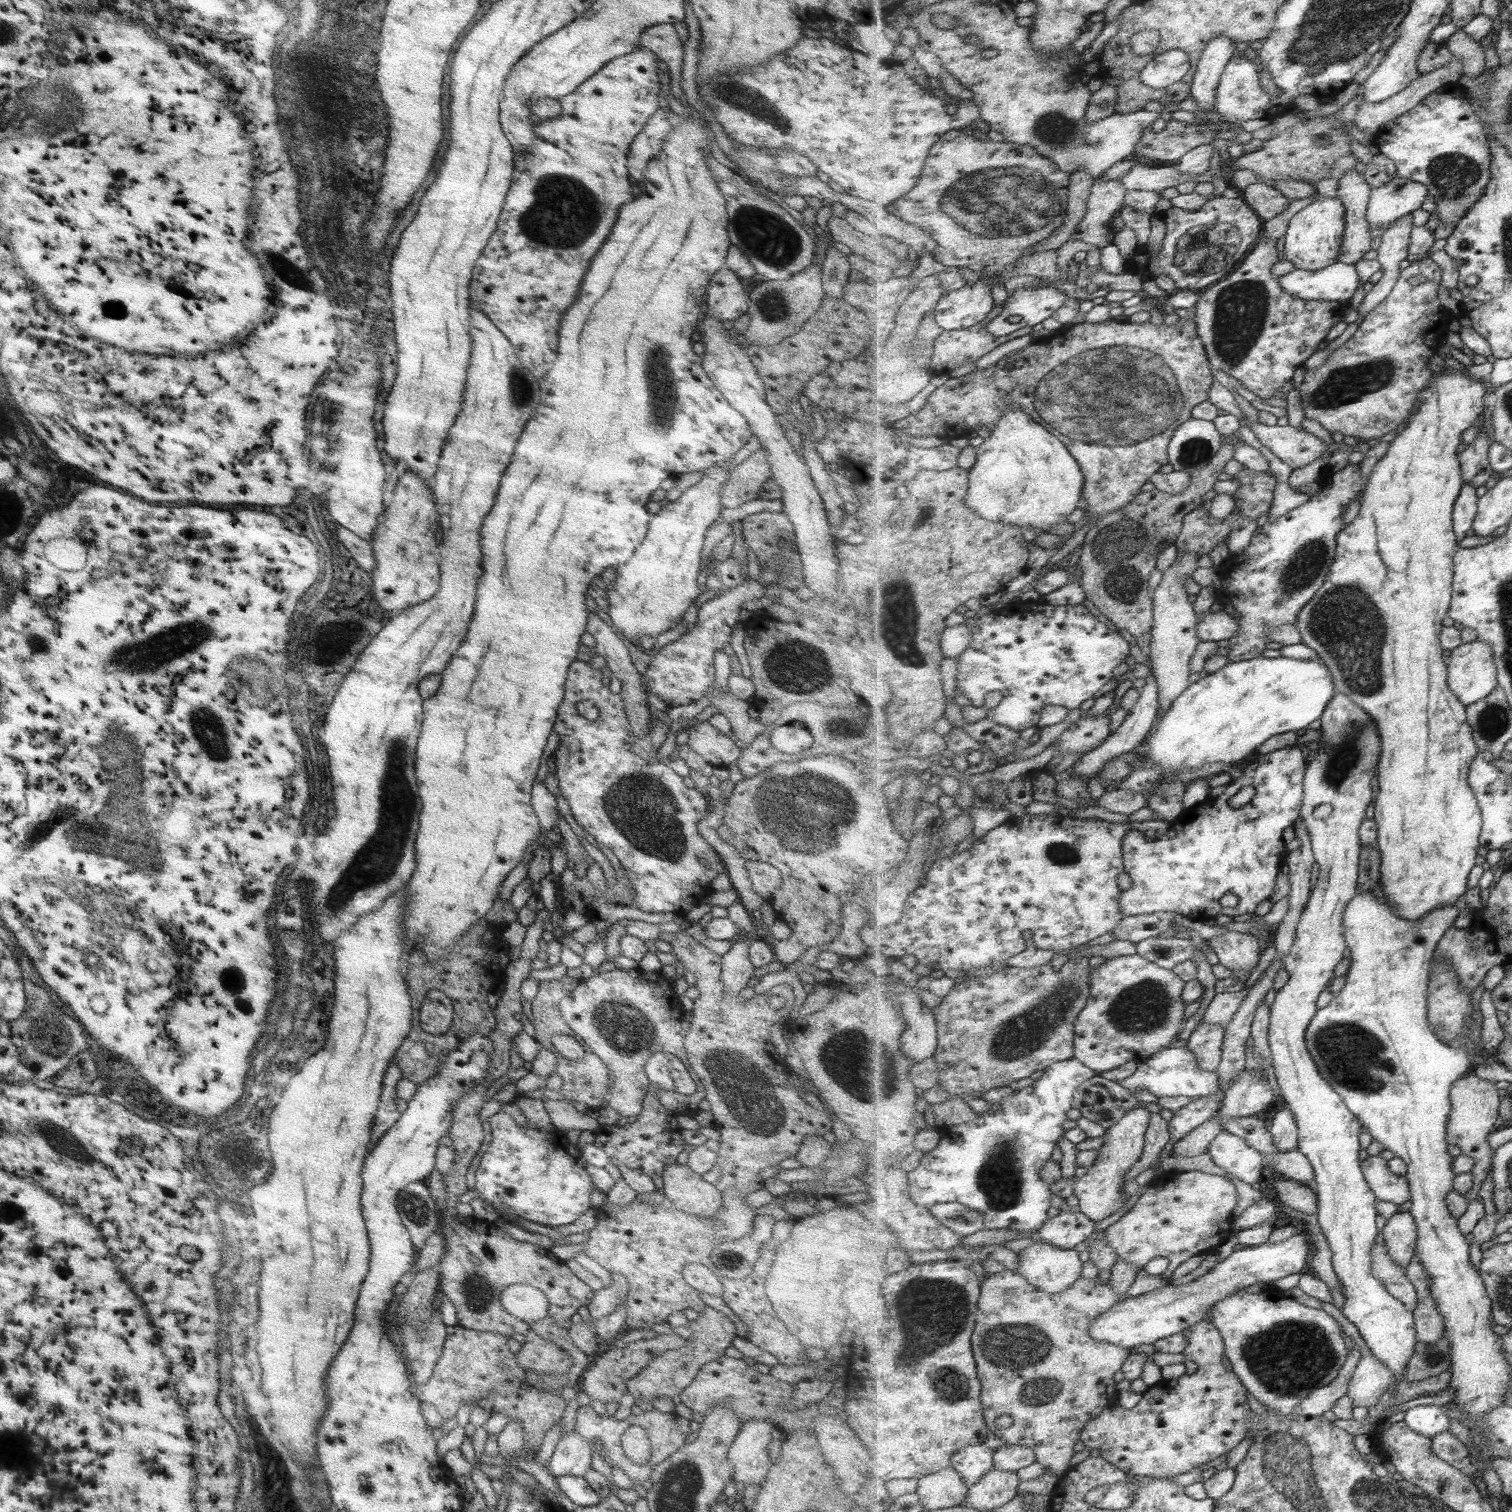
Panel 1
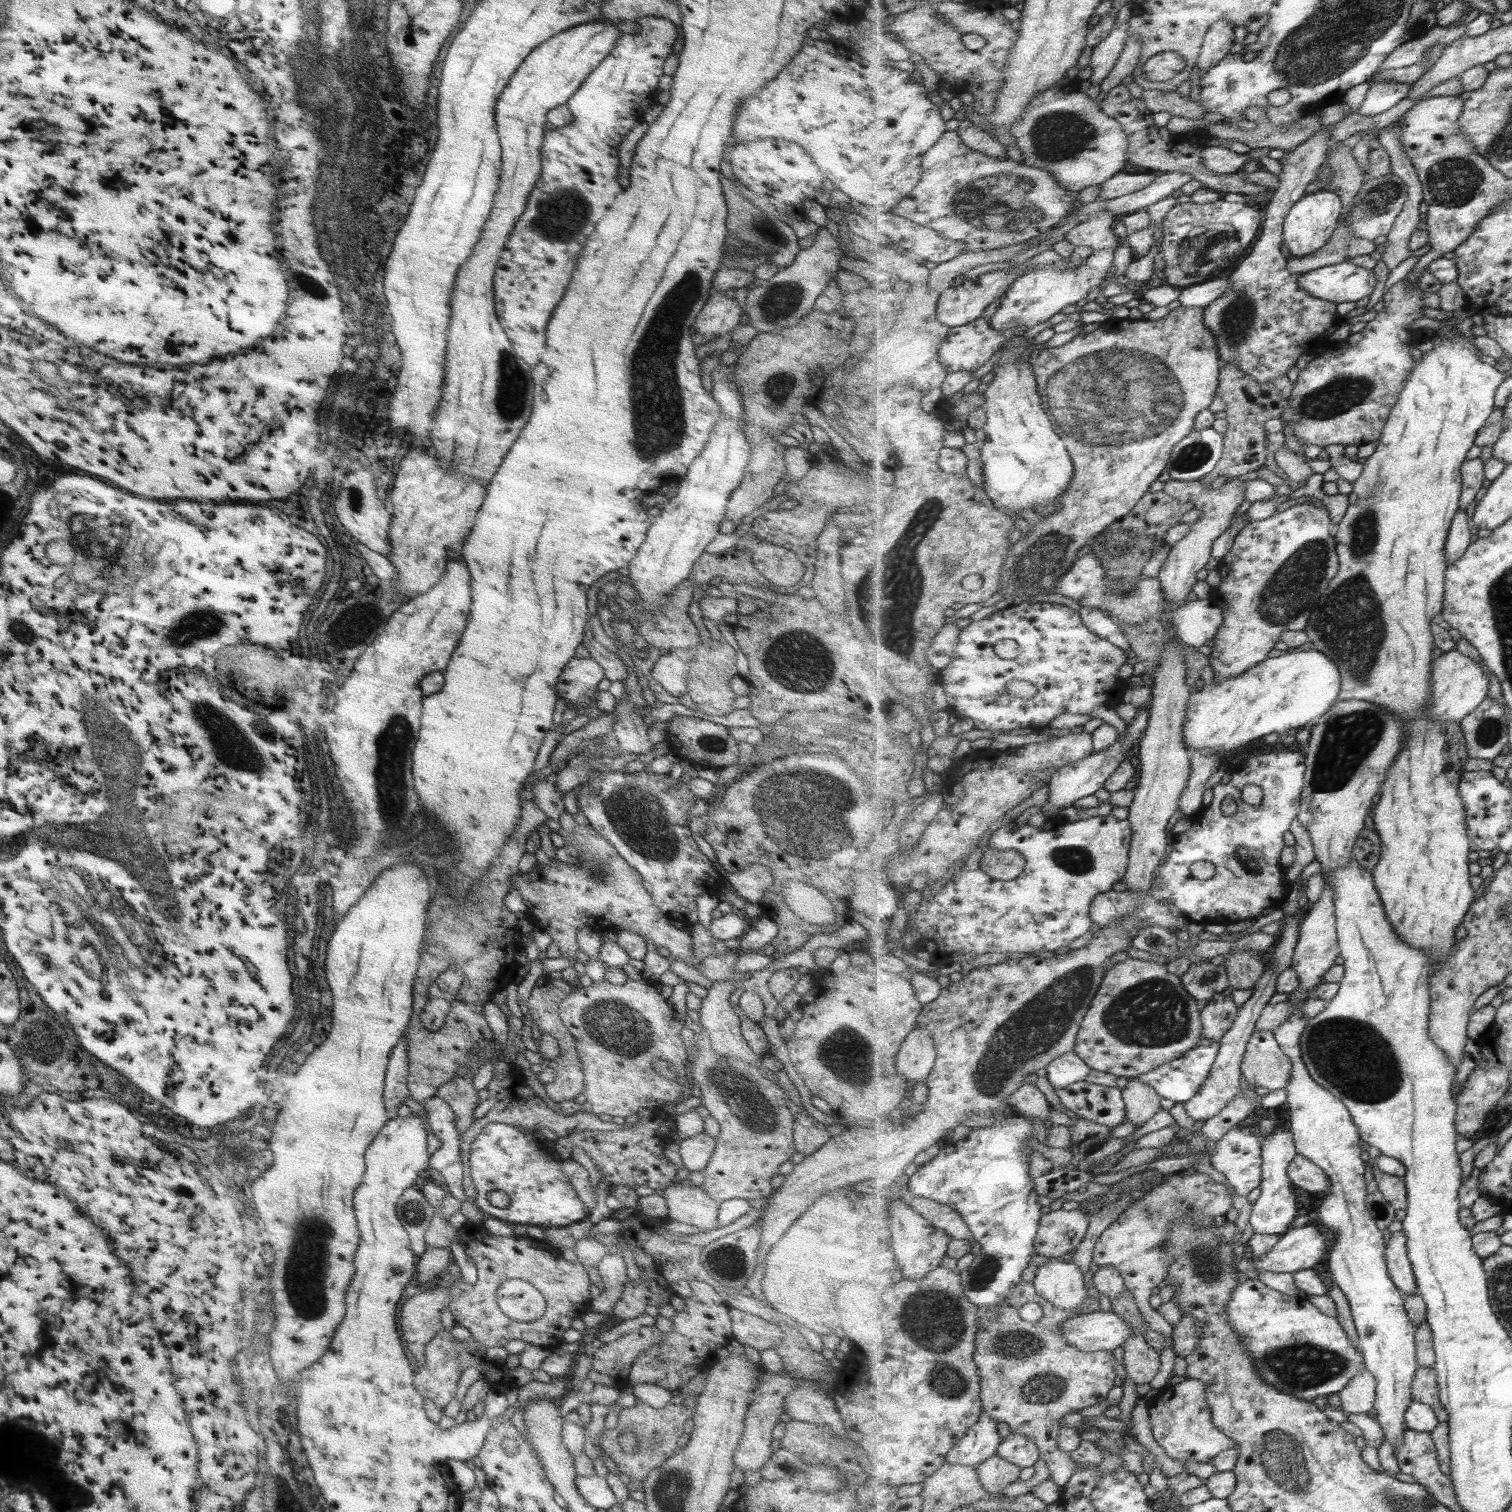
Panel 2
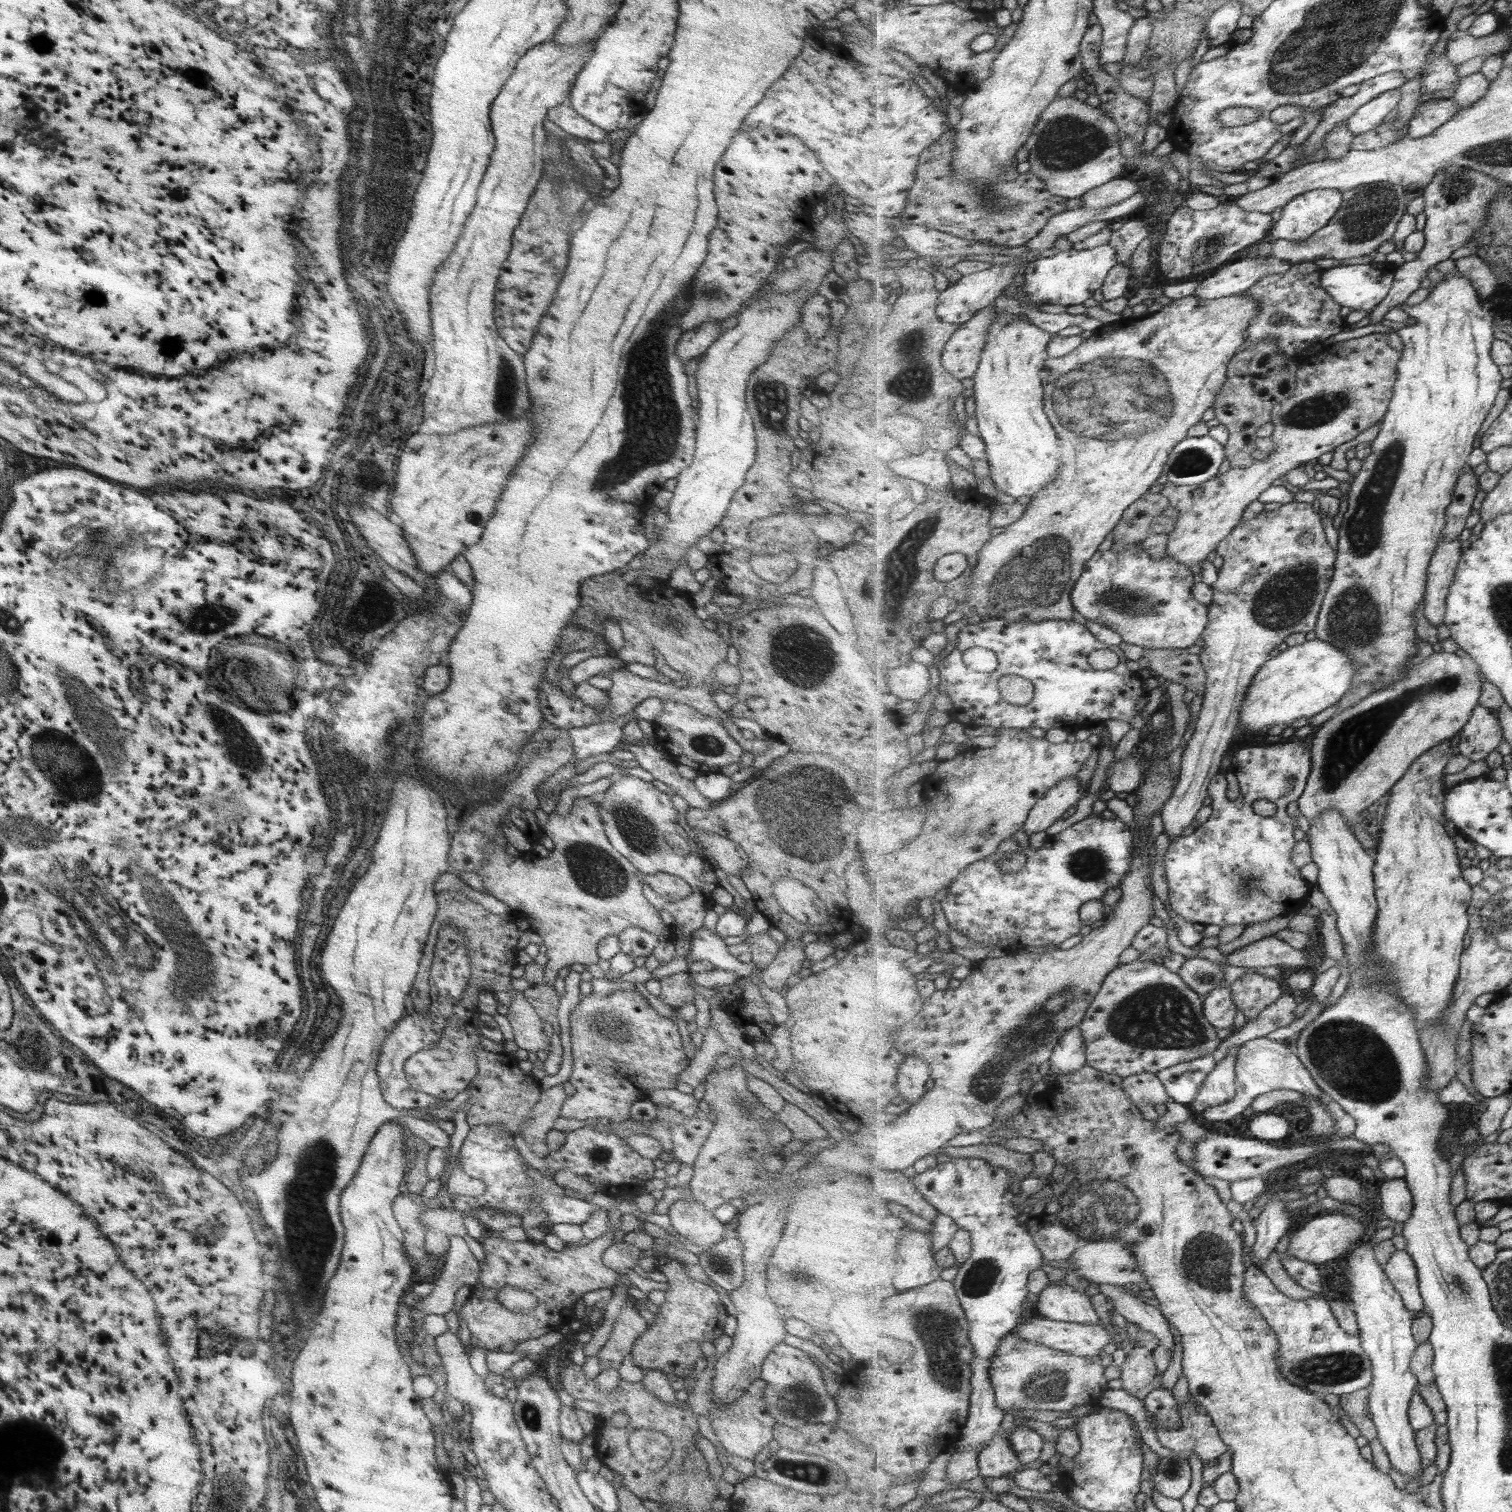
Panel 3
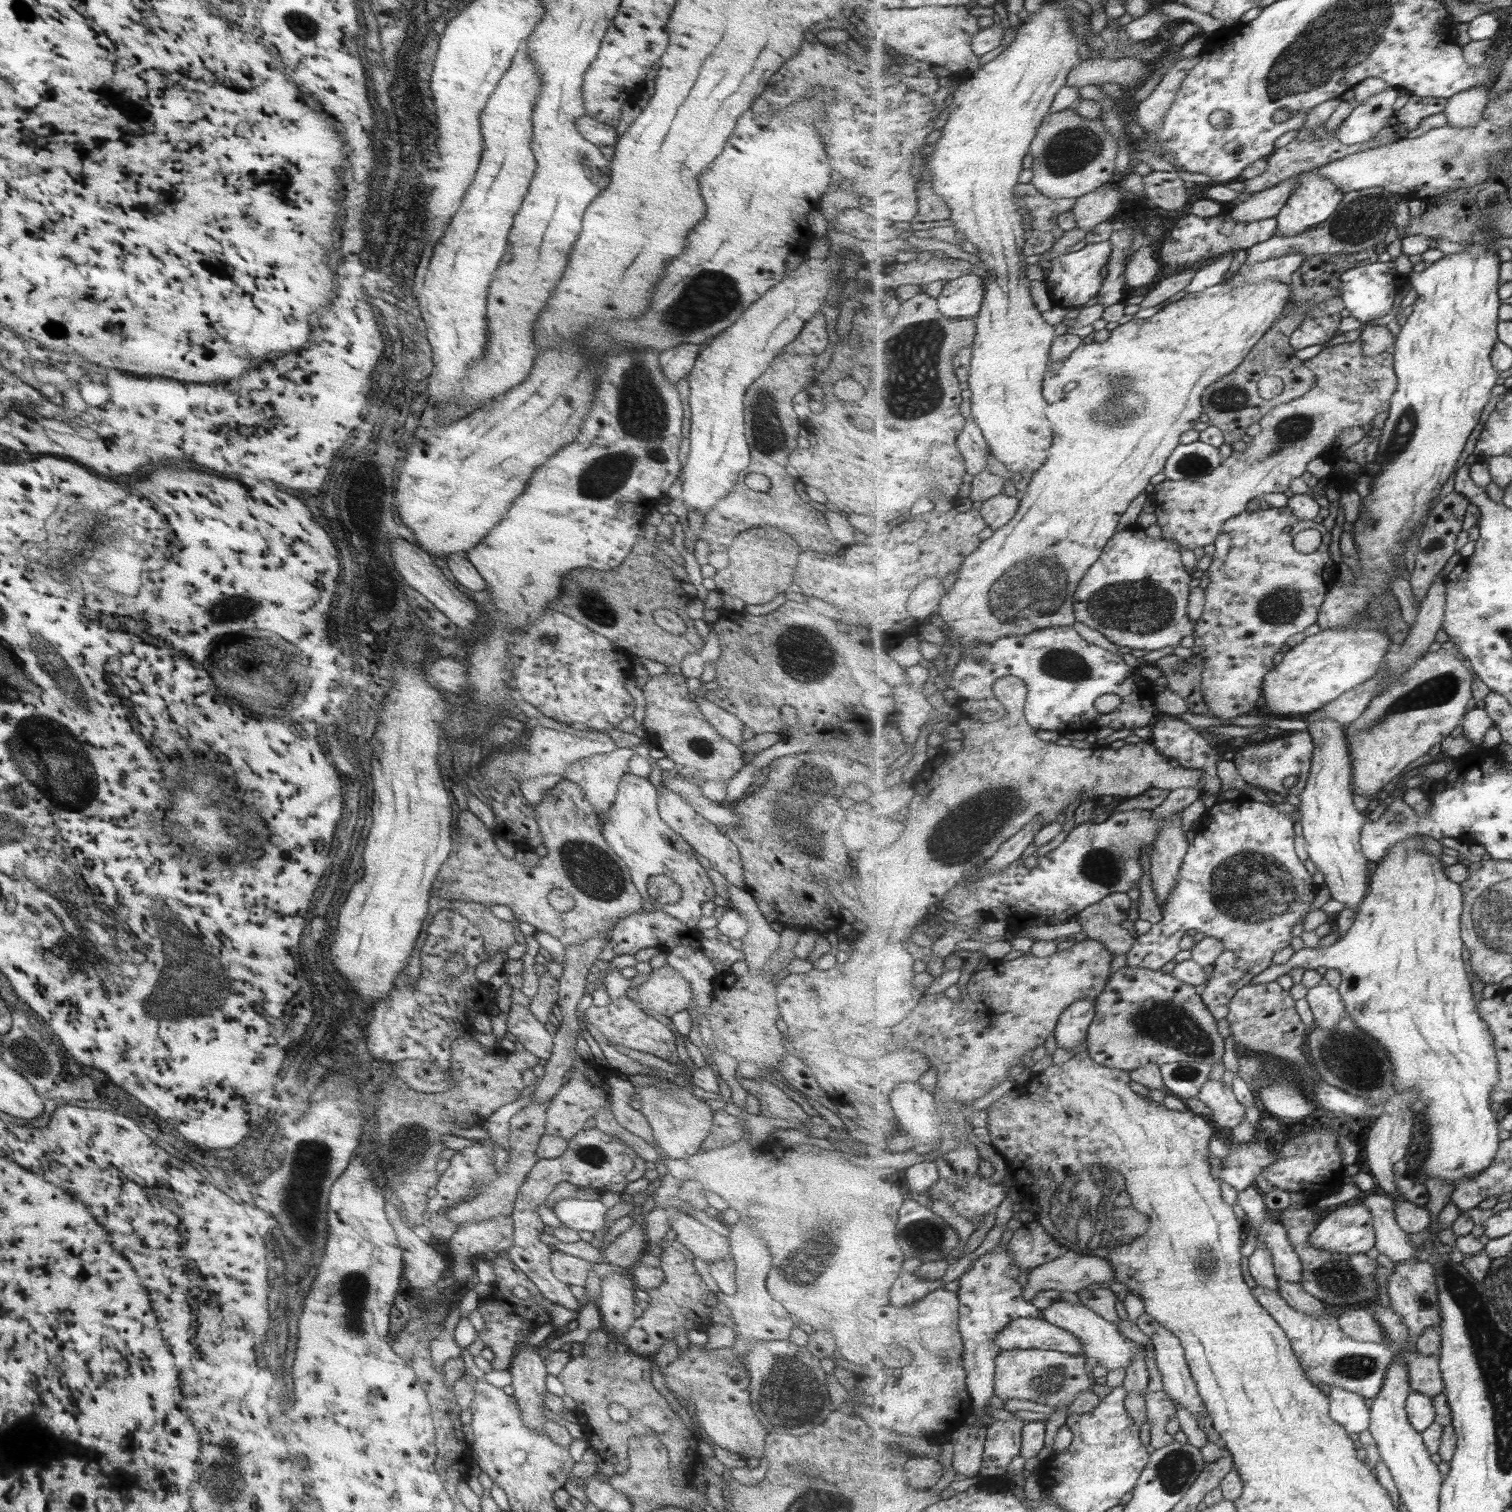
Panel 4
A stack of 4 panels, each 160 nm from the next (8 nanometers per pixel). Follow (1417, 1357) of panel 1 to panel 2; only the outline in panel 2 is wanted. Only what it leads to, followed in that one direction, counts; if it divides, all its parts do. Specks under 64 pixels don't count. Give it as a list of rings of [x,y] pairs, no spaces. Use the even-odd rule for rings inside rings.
[[[1419,1365],[1412,1382],[1412,1394],[1415,1401],[1432,1405],[1441,1423],[1448,1422],[1450,1416],[1440,1399],[1438,1372],[1434,1366]]]

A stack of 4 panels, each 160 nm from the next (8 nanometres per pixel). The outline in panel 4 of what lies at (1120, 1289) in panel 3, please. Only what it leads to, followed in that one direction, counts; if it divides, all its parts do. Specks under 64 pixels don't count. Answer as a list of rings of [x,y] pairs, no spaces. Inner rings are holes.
[[[1144,1312],[1139,1316],[1136,1323],[1147,1336],[1150,1336],[1150,1340],[1154,1346],[1156,1364],[1162,1376],[1163,1391],[1169,1398],[1178,1402],[1183,1408],[1190,1411],[1197,1422],[1197,1420],[1201,1418],[1201,1414],[1205,1414],[1208,1410],[1199,1394],[1196,1383],[1197,1380],[1192,1375],[1189,1363],[1186,1359],[1186,1350],[1182,1345],[1181,1339],[1171,1329],[1163,1326],[1163,1324],[1161,1324],[1153,1315],[1150,1315],[1147,1312]]]

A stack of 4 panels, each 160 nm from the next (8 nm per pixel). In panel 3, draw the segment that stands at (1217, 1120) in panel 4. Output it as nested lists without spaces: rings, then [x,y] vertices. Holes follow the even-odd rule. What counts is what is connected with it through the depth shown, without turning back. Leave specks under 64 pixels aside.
[[[1239,1047],[1231,1048],[1223,1062],[1218,1062],[1201,1086],[1200,1095],[1190,1104],[1194,1110],[1202,1113],[1206,1108],[1229,1104],[1237,1095],[1236,1065],[1239,1052]]]

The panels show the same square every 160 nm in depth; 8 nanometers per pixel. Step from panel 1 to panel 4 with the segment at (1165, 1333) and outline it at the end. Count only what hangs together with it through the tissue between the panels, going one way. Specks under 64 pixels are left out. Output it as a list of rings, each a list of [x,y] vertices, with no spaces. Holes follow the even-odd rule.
[[[1364,1204],[1338,1207],[1319,1222],[1312,1232],[1313,1245],[1341,1254],[1361,1254],[1376,1246],[1372,1212]],[[1039,1318],[1013,1320],[997,1336],[996,1343],[1001,1350],[1045,1349],[1071,1355],[1084,1352],[1083,1343],[1076,1334]]]

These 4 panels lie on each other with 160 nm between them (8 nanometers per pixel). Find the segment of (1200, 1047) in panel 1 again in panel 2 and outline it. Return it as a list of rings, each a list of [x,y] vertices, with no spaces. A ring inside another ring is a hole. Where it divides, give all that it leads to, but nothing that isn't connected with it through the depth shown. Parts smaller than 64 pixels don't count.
[[[1218,993],[1207,1004],[1202,1006],[1201,1021],[1204,1026],[1204,1038],[1213,1043],[1221,1043],[1225,1034],[1233,1028],[1239,1015],[1239,1007],[1231,996]]]

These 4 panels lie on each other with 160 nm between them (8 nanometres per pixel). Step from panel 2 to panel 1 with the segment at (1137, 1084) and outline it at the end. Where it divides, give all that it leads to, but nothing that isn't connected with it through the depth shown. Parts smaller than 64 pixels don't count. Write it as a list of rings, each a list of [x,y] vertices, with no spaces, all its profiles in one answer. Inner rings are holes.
[[[1139,1107],[1128,1112],[1114,1127],[1106,1129],[1097,1162],[1088,1168],[1085,1175],[1075,1181],[1074,1195],[1079,1198],[1080,1210],[1091,1220],[1101,1222],[1101,1220],[1109,1218],[1111,1214],[1127,1208],[1129,1200],[1126,1199],[1125,1190],[1123,1190],[1126,1175],[1143,1155],[1152,1114],[1149,1110]]]

